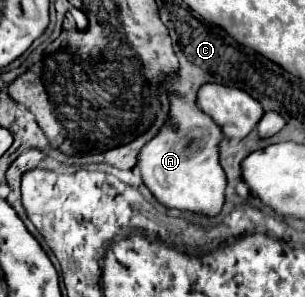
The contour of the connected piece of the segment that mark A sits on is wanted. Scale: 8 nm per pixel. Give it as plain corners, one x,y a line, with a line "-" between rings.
188,98
170,100
170,120
138,154
138,168
146,188
166,208
202,216
218,216
226,200
226,174
218,162
220,128

